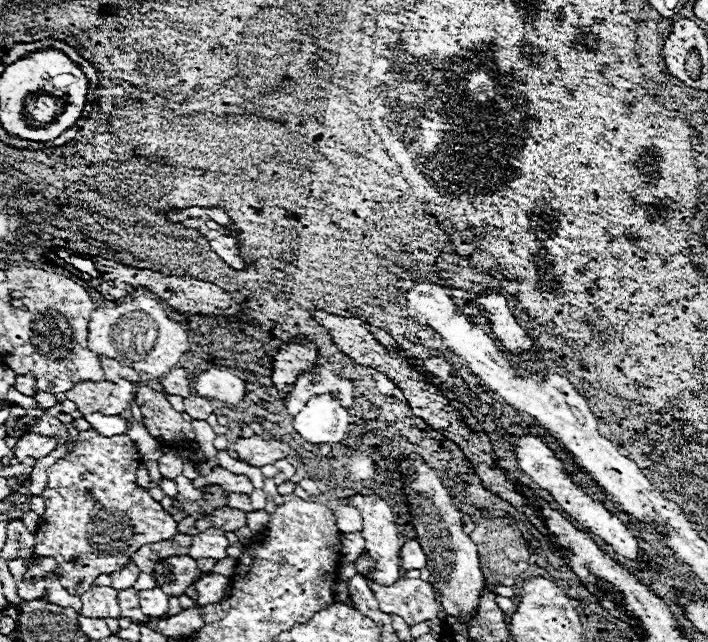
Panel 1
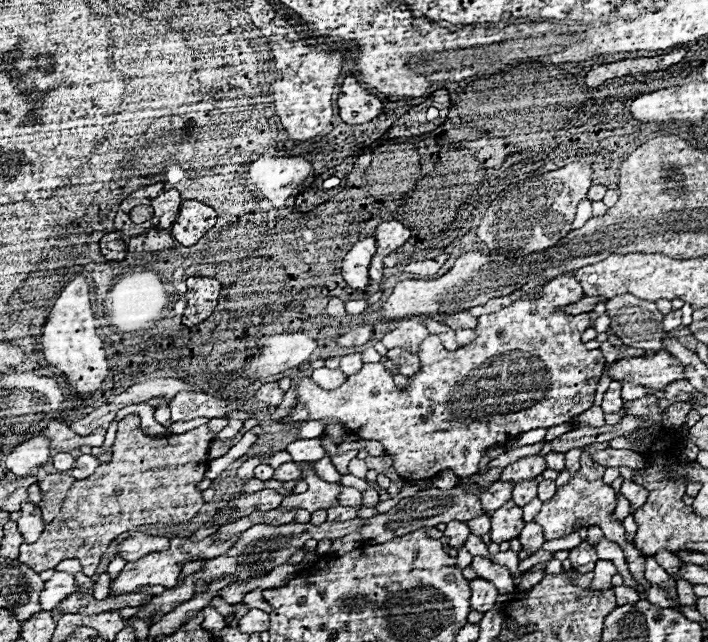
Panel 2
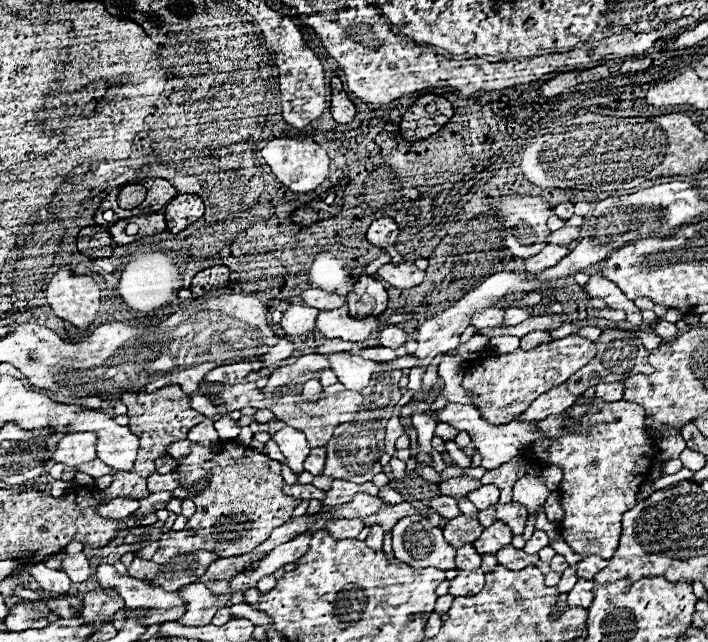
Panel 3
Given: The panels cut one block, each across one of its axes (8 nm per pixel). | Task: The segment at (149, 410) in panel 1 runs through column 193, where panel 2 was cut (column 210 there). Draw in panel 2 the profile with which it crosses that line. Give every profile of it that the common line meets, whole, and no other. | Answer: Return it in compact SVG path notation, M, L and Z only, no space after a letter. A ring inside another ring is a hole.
M136 414L126 416L124 420L118 422L116 442L112 446L112 460L100 464L92 476L74 482L72 492L66 496L64 508L60 510L56 520L44 528L44 532L36 542L32 544L24 542L20 546L18 560L34 568L36 572L44 572L56 568L56 564L66 558L78 558L86 568L86 576L92 576L110 542L122 532L136 530L142 524L160 522L164 526L174 526L188 522L190 518L196 516L196 512L204 504L202 494L196 490L196 484L204 478L210 442L212 442L212 432L208 426L200 426L190 432L172 434L172 436L146 436L140 430L140 418Z

